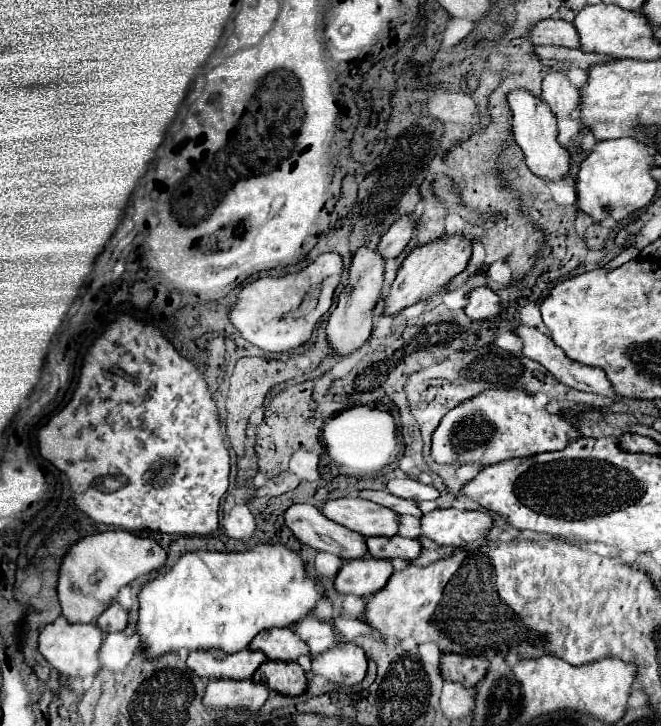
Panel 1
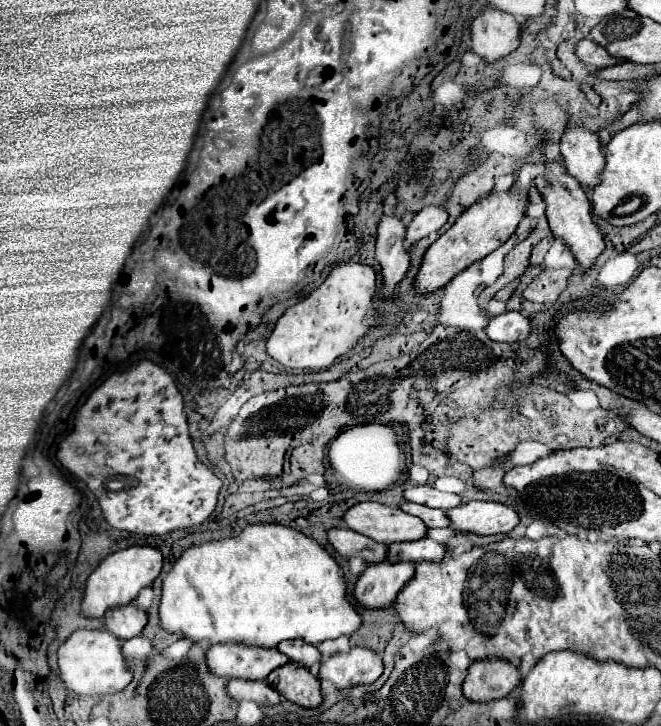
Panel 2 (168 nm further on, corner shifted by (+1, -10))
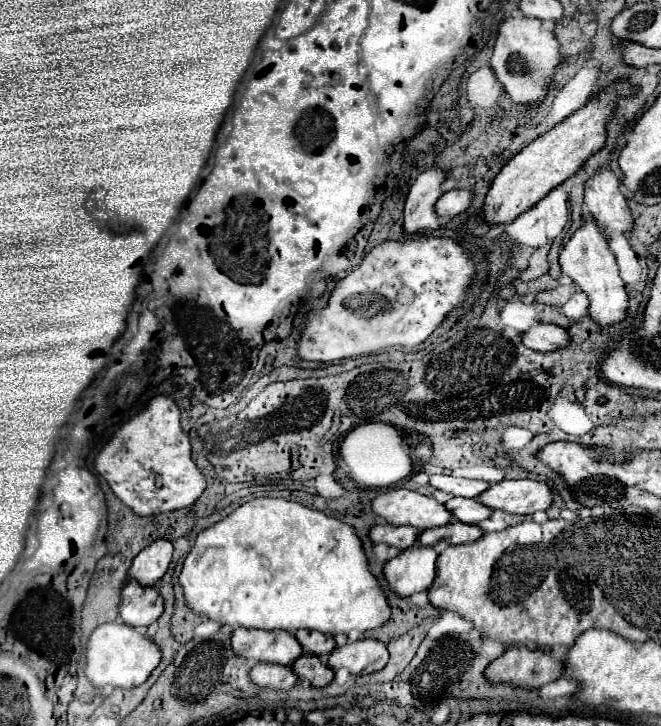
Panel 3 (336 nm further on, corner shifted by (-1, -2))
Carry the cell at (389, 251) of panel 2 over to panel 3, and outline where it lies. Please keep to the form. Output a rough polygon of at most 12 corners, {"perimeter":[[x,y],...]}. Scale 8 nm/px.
{"perimeter":[[429,168],[417,176],[403,206],[403,234],[439,228],[433,204],[445,174]]}

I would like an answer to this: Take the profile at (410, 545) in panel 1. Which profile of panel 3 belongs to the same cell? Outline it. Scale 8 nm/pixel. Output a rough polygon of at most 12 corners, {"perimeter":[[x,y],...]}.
{"perimeter":[[449,522],[419,532],[419,546],[467,544],[481,530],[463,522]]}

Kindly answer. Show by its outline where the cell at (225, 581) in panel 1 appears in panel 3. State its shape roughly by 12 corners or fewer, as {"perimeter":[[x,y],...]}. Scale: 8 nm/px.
{"perimeter":[[255,498],[199,532],[185,604],[347,634],[391,616],[355,530]]}

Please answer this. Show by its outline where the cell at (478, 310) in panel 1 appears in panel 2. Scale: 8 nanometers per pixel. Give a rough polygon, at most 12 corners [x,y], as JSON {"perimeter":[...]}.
{"perimeter":[[507,312],[491,318],[485,332],[495,342],[523,342],[531,322]]}

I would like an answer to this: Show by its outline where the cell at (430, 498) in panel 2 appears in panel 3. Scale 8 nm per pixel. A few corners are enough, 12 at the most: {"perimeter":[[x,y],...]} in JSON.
{"perimeter":[[431,476],[429,484],[453,496],[477,498],[489,488],[487,482]]}

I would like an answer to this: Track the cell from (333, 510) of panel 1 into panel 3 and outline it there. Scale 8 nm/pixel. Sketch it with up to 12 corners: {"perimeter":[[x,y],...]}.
{"perimeter":[[387,490],[371,510],[391,526],[419,530],[451,520],[443,504]]}

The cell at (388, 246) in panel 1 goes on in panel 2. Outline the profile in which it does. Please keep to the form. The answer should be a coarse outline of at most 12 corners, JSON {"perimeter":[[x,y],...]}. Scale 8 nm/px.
{"perimeter":[[425,206],[407,226],[407,244],[447,222],[443,206]]}

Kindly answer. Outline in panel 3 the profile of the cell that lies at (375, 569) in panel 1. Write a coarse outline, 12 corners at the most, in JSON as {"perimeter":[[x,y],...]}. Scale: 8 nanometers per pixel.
{"perimeter":[[411,546],[383,568],[397,596],[427,590],[437,552]]}

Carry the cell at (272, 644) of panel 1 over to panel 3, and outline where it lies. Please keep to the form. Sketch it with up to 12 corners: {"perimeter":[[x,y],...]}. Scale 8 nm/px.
{"perimeter":[[297,630],[305,652],[325,656],[335,648],[329,634]]}

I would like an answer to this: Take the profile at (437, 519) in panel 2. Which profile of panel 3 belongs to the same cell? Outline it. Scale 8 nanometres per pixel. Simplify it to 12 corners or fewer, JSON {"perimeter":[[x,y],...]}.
{"perimeter":[[451,498],[445,508],[459,522],[481,522],[493,512],[473,498]]}

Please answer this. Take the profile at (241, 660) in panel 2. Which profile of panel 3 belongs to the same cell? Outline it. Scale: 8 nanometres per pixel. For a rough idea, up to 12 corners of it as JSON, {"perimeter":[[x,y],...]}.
{"perimeter":[[235,628],[231,650],[251,662],[293,664],[291,632]]}

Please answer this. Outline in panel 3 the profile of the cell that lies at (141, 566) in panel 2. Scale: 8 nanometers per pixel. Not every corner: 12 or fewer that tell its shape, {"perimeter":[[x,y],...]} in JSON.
{"perimeter":[[155,540],[131,560],[125,582],[153,586],[171,564],[169,540]]}

